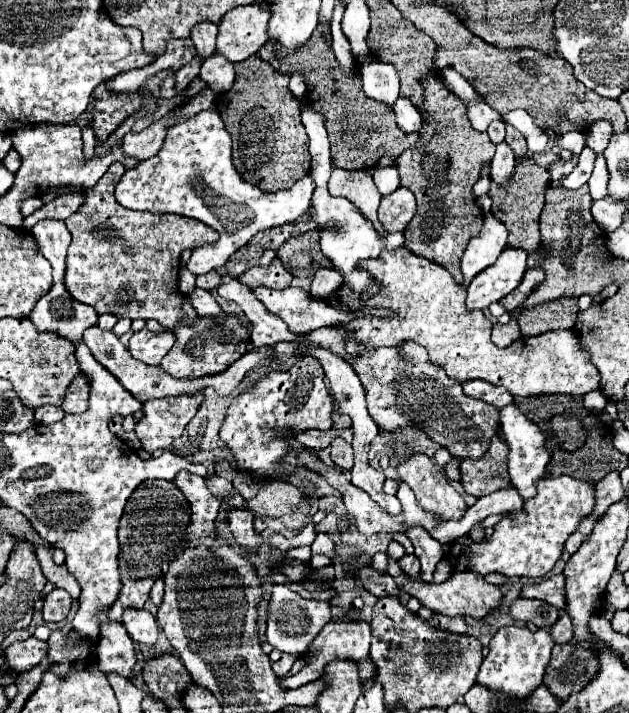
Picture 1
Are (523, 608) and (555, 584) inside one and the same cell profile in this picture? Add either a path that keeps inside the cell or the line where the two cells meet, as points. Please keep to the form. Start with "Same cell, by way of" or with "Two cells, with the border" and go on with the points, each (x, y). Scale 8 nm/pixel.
Two cells, with the border (522, 598), (542, 600), (546, 603), (552, 604), (554, 607), (556, 607), (556, 609), (561, 610)

